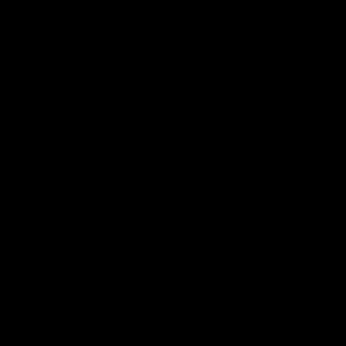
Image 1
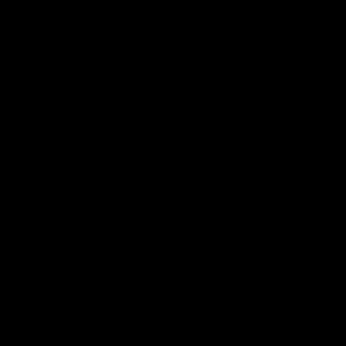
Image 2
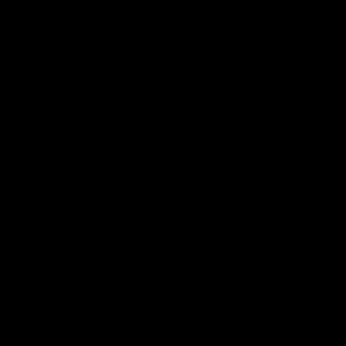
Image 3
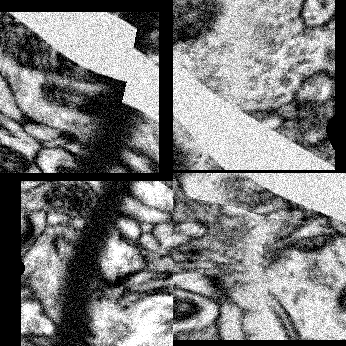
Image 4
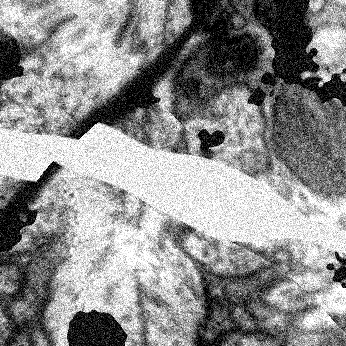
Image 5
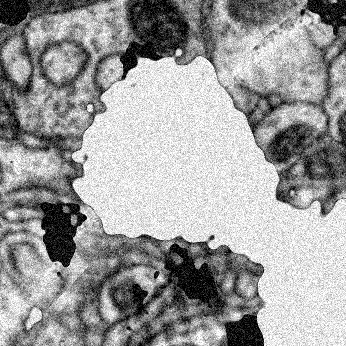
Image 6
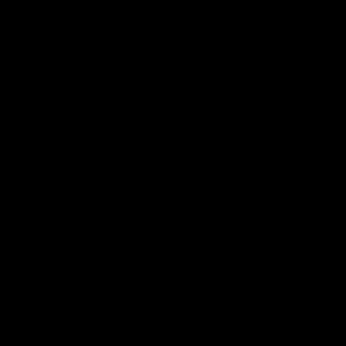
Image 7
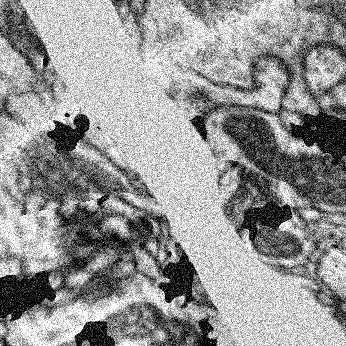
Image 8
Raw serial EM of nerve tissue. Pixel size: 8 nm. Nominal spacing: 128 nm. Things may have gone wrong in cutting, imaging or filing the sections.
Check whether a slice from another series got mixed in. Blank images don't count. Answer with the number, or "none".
5

